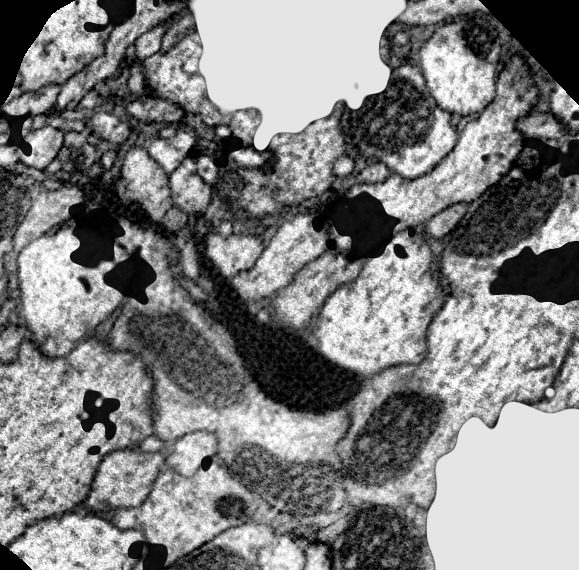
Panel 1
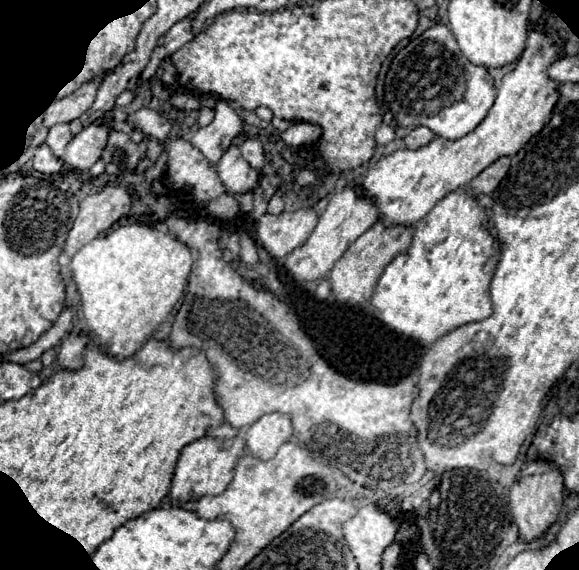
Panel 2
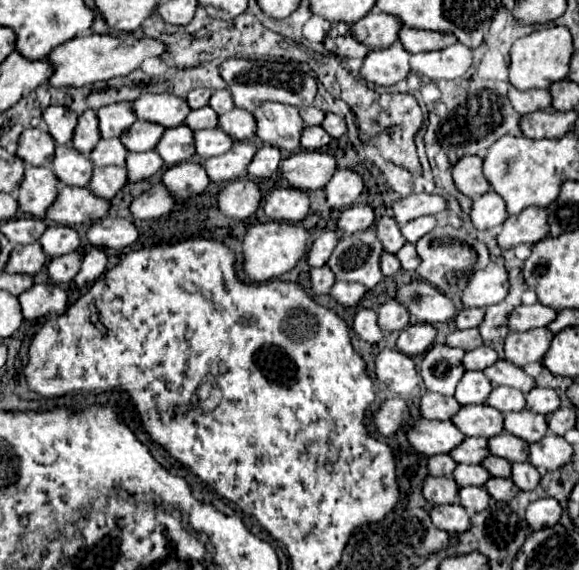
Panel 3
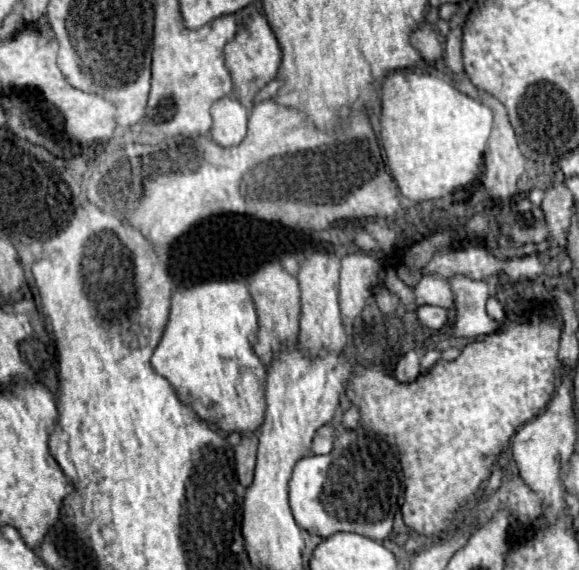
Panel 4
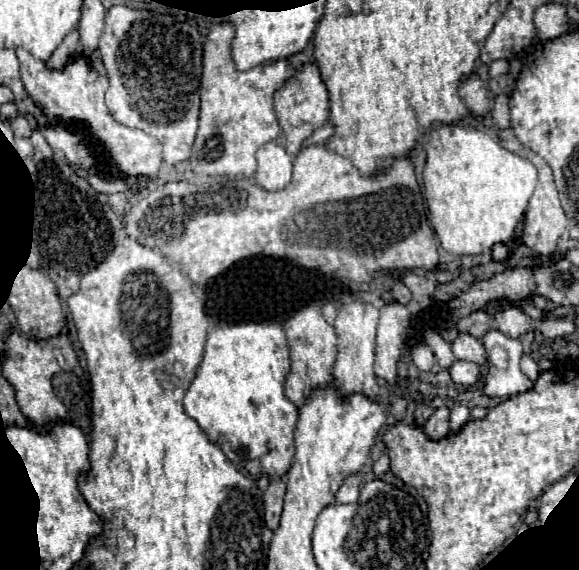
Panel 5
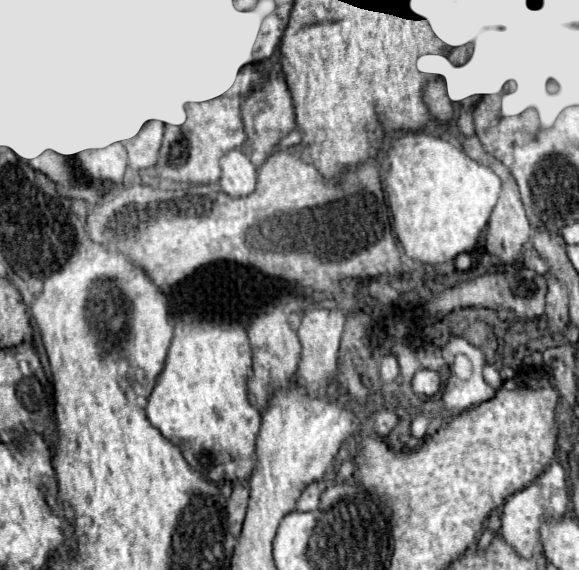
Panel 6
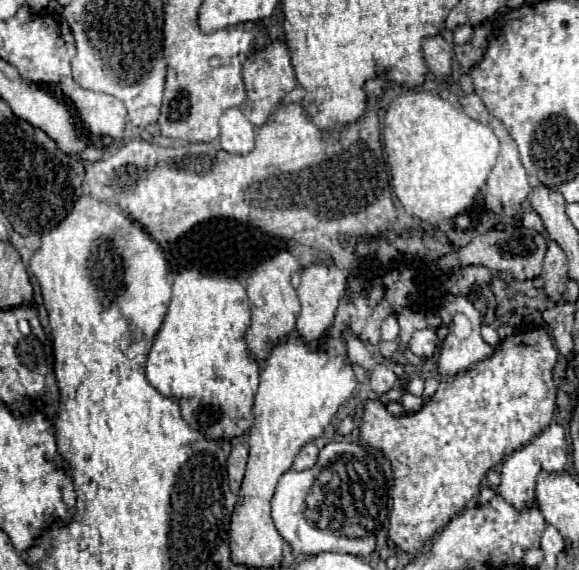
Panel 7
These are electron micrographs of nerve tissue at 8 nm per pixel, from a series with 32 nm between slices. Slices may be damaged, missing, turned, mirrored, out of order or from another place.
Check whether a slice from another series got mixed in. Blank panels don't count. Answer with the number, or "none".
3

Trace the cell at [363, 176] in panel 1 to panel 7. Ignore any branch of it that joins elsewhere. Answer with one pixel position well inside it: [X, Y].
[303, 461]

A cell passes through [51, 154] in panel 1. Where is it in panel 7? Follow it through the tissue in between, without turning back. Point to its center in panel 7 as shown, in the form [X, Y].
[555, 266]

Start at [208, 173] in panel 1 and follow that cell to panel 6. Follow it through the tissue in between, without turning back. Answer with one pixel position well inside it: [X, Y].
[427, 382]

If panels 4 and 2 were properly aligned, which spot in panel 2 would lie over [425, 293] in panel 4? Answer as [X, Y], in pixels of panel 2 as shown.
[243, 175]

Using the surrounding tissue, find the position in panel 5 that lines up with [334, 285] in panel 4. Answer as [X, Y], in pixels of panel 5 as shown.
[370, 335]

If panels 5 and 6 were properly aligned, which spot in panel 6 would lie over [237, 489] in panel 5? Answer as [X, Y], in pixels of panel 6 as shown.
[199, 497]

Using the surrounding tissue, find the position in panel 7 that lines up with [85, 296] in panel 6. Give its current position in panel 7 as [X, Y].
[84, 254]

